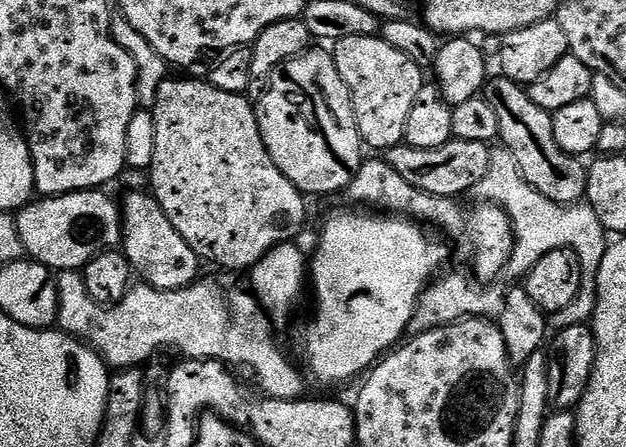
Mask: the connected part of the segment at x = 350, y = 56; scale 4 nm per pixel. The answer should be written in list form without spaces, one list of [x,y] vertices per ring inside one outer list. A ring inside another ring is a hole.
[[[381,35],[344,38],[333,45],[332,51],[336,70],[340,70],[340,78],[344,78],[354,103],[356,126],[362,135],[363,145],[367,149],[389,150],[403,143],[408,114],[424,83],[423,69],[418,68],[408,54],[400,54],[400,50],[382,39]]]

